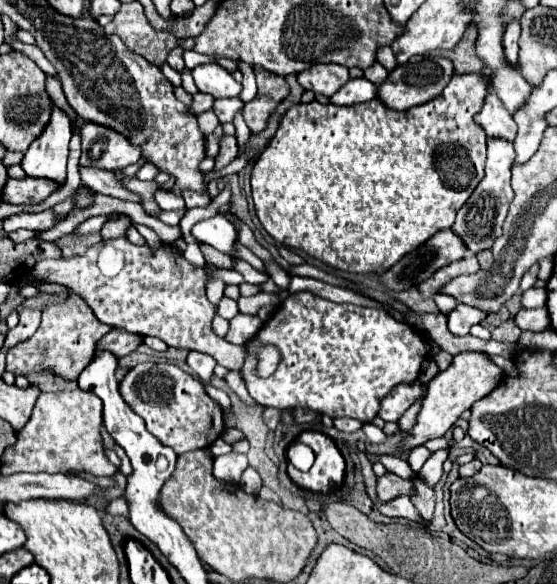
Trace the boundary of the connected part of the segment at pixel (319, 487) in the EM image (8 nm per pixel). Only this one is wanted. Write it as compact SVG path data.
M302 431L298 441L306 443L314 451L316 459L310 471L298 471L294 465L288 465L290 479L314 493L328 493L340 485L344 479L344 457L334 441L320 431Z

